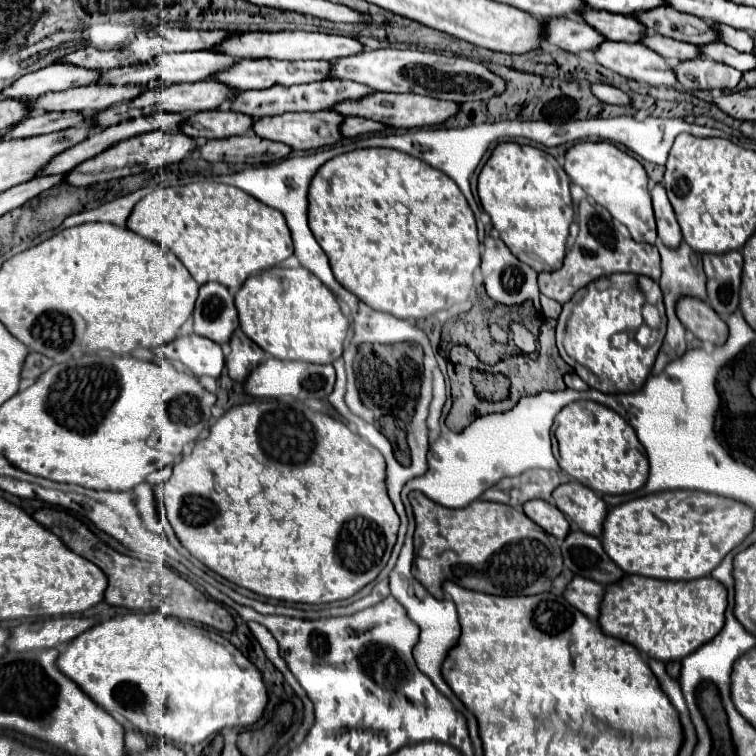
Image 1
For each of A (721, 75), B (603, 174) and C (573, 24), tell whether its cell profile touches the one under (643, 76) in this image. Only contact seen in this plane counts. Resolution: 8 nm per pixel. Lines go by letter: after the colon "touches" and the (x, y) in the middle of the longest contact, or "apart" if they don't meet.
A: touches (676, 75)
B: apart
C: touches (598, 46)

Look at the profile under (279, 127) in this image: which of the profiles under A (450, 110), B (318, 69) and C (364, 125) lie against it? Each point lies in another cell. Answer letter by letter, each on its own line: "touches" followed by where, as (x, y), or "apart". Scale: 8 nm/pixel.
A: touches (340, 112)
B: apart
C: touches (340, 127)

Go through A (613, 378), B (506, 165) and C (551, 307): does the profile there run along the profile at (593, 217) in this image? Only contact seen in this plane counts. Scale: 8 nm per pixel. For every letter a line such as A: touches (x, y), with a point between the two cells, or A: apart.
A: touches (612, 274)
B: touches (558, 268)
C: touches (551, 298)

